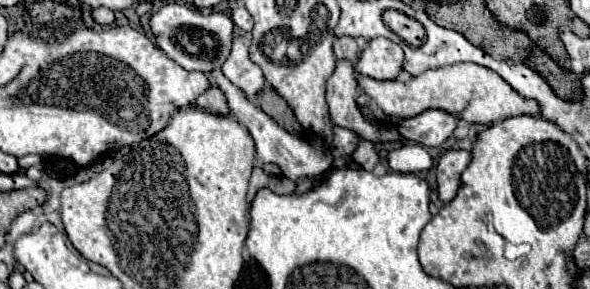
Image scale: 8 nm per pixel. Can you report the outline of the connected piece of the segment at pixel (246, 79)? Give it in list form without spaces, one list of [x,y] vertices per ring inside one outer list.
[[[235,37],[231,55],[223,65],[223,75],[239,87],[249,101],[257,101],[257,93],[265,89],[265,77],[259,65],[249,59],[249,37]]]

